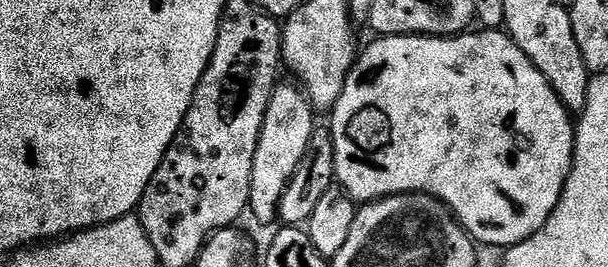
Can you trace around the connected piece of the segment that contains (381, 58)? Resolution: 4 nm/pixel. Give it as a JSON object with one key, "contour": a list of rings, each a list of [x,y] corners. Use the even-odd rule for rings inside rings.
{"contour":[[[478,30],[460,36],[378,36],[370,45],[363,47],[354,61],[354,68],[344,82],[344,90],[329,113],[328,131],[336,150],[335,181],[355,202],[383,200],[385,196],[399,196],[405,192],[424,192],[442,201],[453,212],[463,230],[479,245],[491,244],[505,250],[524,242],[536,234],[548,222],[552,210],[560,202],[564,182],[574,161],[574,136],[576,124],[572,114],[560,102],[556,90],[540,74],[537,66],[516,46],[516,42],[502,30]]]}

